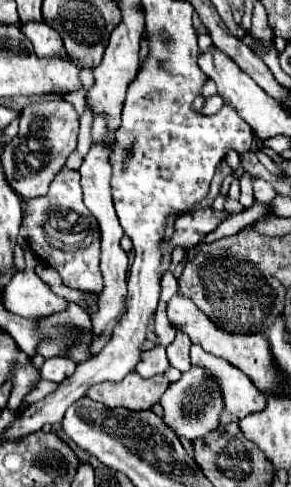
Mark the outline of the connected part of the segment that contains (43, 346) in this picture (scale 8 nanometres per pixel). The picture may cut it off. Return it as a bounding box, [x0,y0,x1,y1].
[33,301,95,363]

